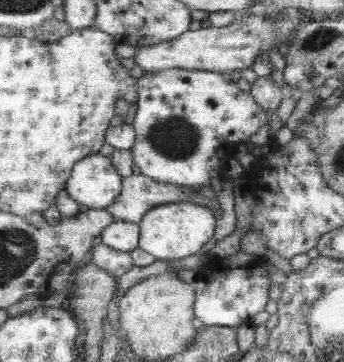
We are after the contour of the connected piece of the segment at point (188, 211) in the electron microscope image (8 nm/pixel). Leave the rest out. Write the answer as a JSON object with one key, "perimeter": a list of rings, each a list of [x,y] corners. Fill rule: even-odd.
{"perimeter":[[[191,200],[162,204],[147,212],[140,222],[140,248],[158,260],[181,260],[193,254],[197,255],[215,236],[217,219],[210,208],[195,204]]]}

